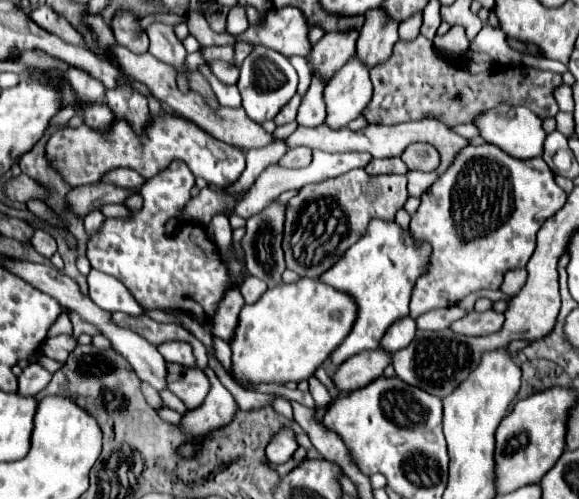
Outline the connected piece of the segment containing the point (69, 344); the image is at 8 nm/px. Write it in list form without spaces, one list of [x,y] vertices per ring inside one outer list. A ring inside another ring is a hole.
[[[61,334],[61,336],[55,336],[55,338],[47,338],[41,348],[43,348],[43,354],[47,358],[53,358],[57,362],[65,362],[75,346],[77,346],[77,340],[73,336]]]

